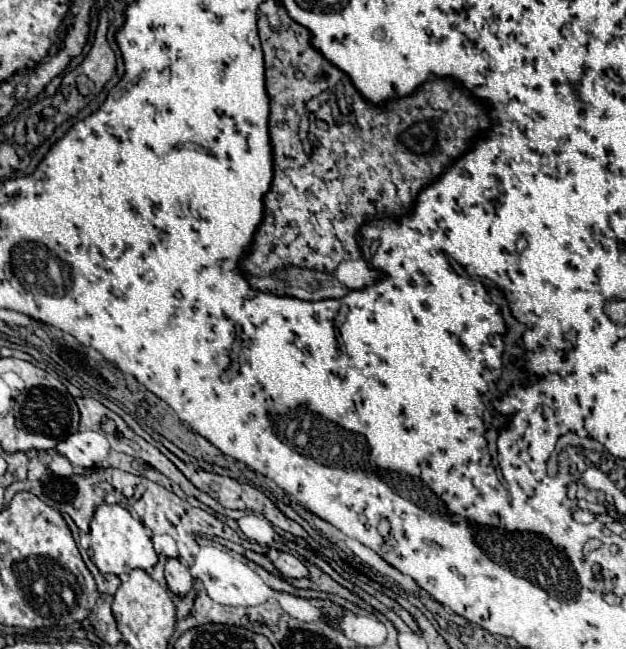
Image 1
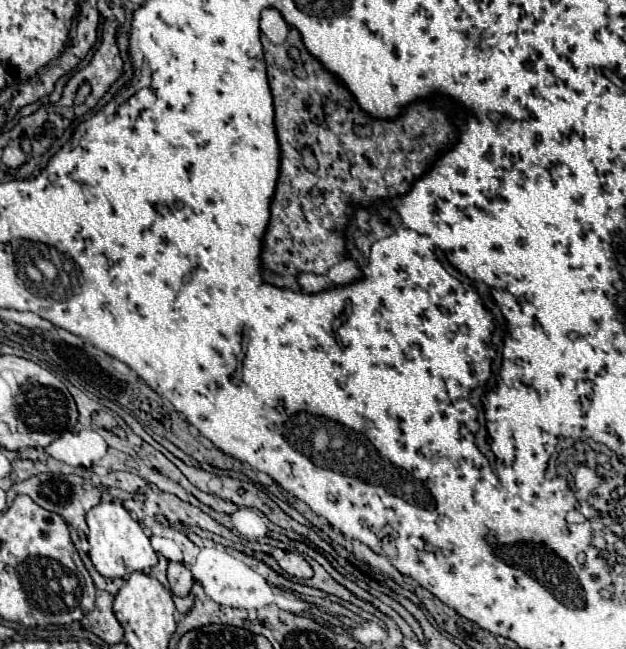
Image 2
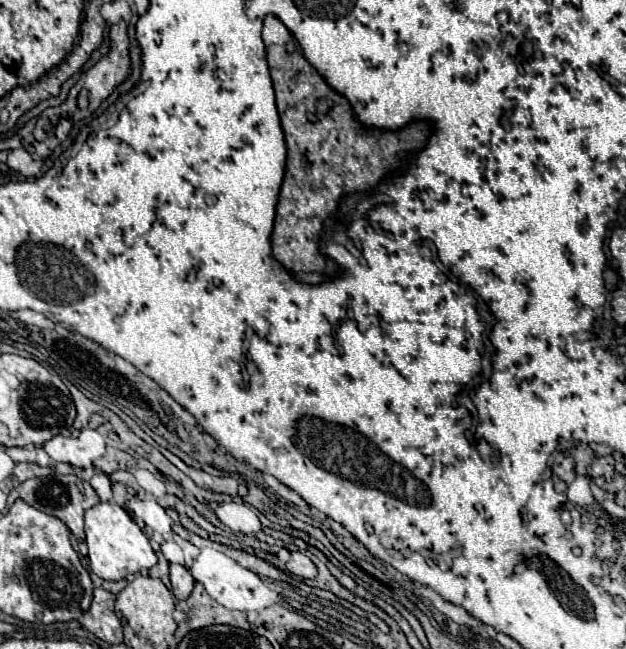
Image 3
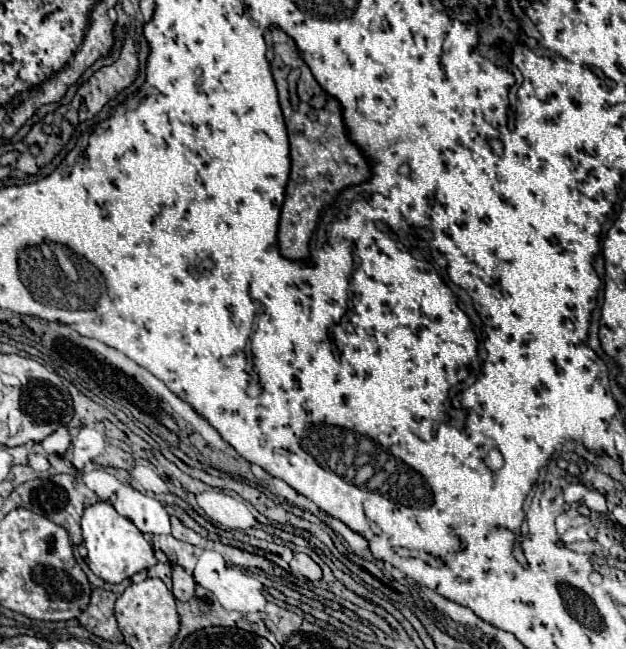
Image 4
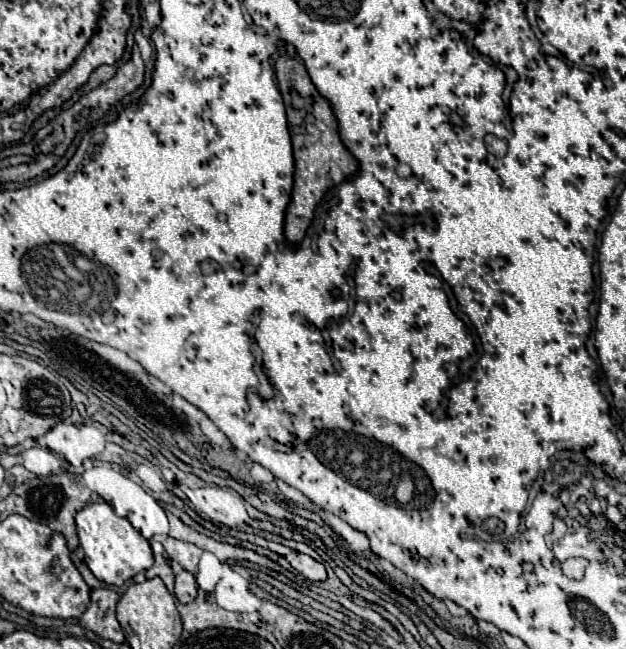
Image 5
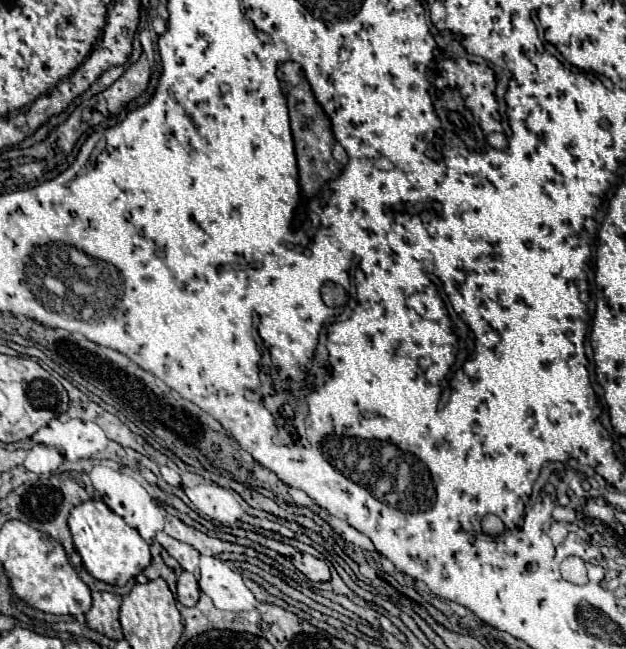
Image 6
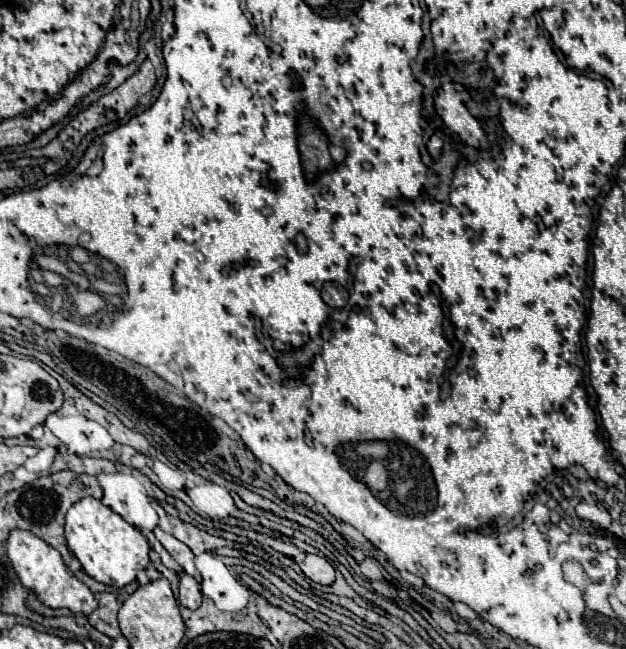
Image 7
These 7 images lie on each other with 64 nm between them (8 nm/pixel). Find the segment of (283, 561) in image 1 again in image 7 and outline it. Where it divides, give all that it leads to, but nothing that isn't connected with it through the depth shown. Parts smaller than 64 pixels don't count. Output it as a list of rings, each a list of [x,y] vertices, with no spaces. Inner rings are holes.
[[[292,552],[290,556],[296,560],[300,570],[312,582],[318,582],[318,584],[332,584],[334,582],[334,568],[330,566],[330,562],[326,558],[306,554],[306,552]]]

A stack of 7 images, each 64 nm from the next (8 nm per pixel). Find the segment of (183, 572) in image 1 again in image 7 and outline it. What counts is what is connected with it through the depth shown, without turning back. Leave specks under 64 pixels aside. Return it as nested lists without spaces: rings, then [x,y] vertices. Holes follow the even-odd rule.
[[[182,574],[180,576],[180,604],[190,608],[190,610],[196,610],[202,602],[202,592],[200,592],[200,584],[188,576],[188,574]]]

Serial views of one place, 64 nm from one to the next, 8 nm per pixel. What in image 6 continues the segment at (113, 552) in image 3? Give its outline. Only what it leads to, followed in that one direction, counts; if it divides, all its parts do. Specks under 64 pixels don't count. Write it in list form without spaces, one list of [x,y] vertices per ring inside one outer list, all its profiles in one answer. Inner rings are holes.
[[[84,502],[70,512],[68,526],[74,538],[74,546],[82,556],[86,570],[96,578],[112,586],[124,586],[138,572],[150,564],[148,542],[130,528],[120,516],[116,516],[104,502]]]

